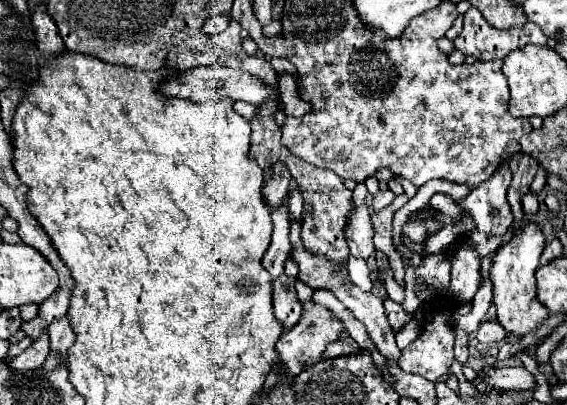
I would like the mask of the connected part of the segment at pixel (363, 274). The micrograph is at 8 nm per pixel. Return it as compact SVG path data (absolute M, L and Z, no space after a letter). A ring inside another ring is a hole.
M364 262L364 264L346 264L346 268L348 268L348 276L350 276L350 280L352 280L358 288L362 288L364 292L370 292L370 290L372 290L370 270L368 270L366 262Z

